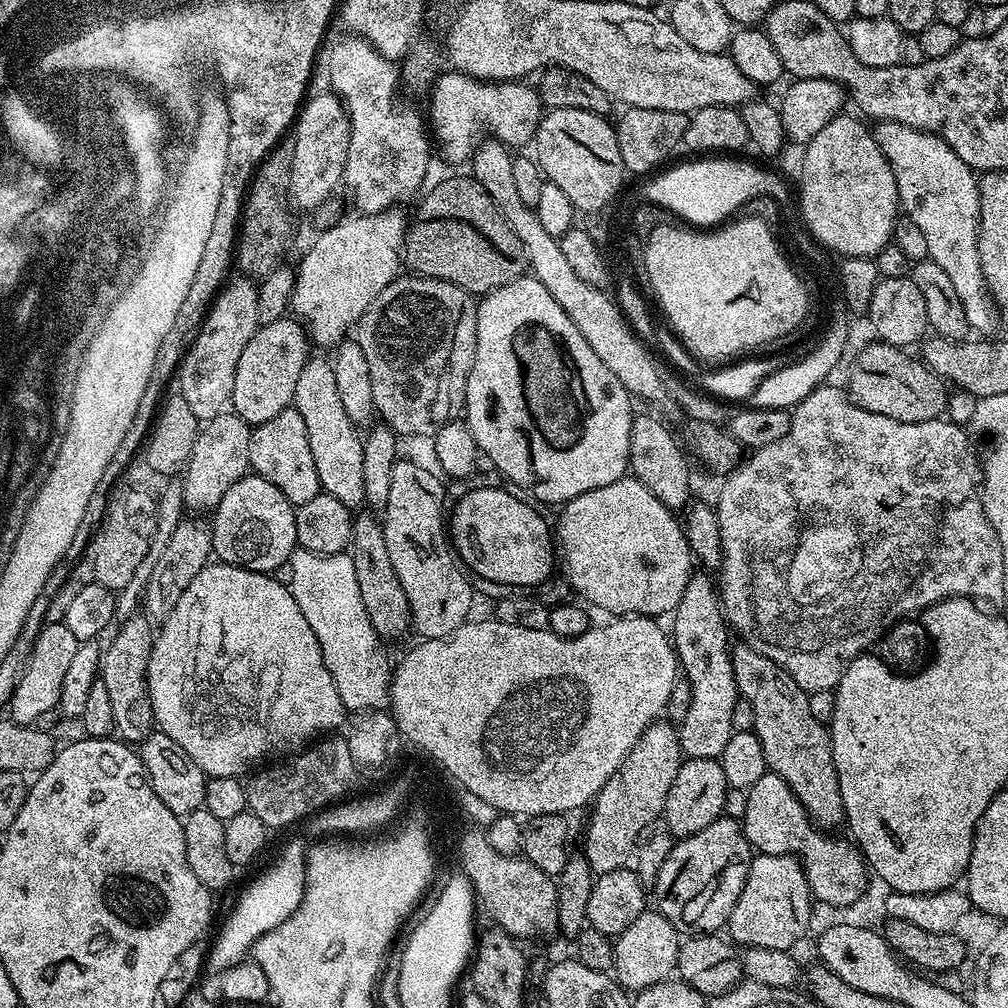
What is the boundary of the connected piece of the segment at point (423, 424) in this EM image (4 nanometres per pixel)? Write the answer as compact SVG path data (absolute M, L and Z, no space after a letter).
M400 274L395 280L391 280L382 290L382 294L378 294L378 298L374 298L374 302L362 314L362 318L354 326L354 343L362 346L362 354L366 354L366 362L370 365L370 386L374 386L374 406L385 425L396 433L397 437L404 436L428 436L431 437L436 429L447 424L453 419L452 412L461 407L462 394L468 385L468 375L474 366L474 354L476 353L476 308L471 304L469 293L464 292L458 286L454 286L445 280L435 280L429 276L418 276L415 274Z

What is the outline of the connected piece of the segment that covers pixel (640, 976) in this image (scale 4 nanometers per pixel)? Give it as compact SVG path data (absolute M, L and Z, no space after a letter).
M645 910L614 940L614 976L621 988L633 993L662 984L676 972L681 933L659 910Z

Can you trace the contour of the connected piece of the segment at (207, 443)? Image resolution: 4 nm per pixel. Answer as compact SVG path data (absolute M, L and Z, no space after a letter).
M225 410L221 416L215 416L201 427L194 442L194 450L188 459L188 466L182 473L184 506L189 513L211 513L222 502L222 494L249 475L250 438L252 428L231 410Z

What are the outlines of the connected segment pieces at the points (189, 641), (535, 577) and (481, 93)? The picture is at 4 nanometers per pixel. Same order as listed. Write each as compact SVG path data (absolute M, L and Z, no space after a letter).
M209 562L200 571L198 578L194 578L194 582L186 586L182 598L178 598L178 606L174 606L174 610L159 625L152 642L148 663L148 697L155 727L170 738L174 738L174 742L178 742L178 746L182 746L182 750L186 750L186 754L190 754L190 758L198 762L200 769L209 778L243 777L244 772L251 773L257 767L255 764L259 760L266 759L268 755L284 758L289 754L299 753L317 738L335 733L332 731L343 722L344 716L346 717L346 709L338 694L338 686L334 686L334 678L330 678L330 670L326 670L324 665L318 638L314 638L314 630L310 630L310 622L306 622L306 614L298 610L298 602L294 602L291 587L278 582L275 575L246 570L223 562Z
M507 487L504 488L476 488L457 502L456 509L453 512L451 509L450 512L450 543L460 563L473 577L481 576L492 584L509 584L512 587L509 589L512 590L532 590L532 587L542 583L551 574L552 567L558 564L554 532L550 524L544 521L543 514L535 512L527 504L527 499L521 498Z
M444 70L437 75L431 85L431 92L432 101L428 104L426 120L430 125L431 135L441 140L440 148L444 151L445 158L452 164L467 165L476 152L477 144L485 137L507 144L512 150L520 150L516 148L522 147L523 144L531 145L536 135L536 128L539 127L542 119L540 93L533 85L531 88L528 82L475 80L473 76L467 76L464 72Z

